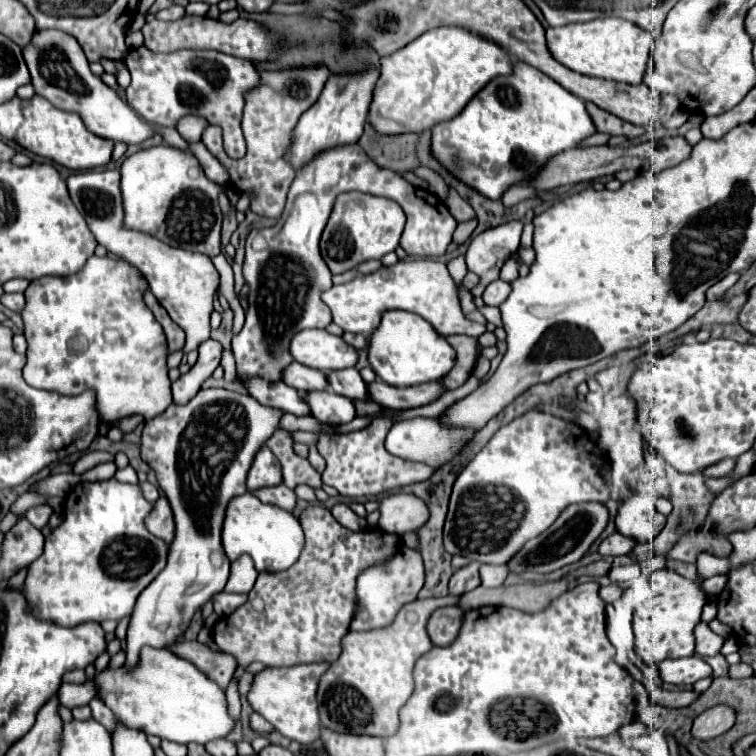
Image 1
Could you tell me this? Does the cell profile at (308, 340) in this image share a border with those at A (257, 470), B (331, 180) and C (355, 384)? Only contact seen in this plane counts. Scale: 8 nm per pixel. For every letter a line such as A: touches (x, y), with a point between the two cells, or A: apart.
A: apart
B: touches (299, 332)
C: touches (341, 369)

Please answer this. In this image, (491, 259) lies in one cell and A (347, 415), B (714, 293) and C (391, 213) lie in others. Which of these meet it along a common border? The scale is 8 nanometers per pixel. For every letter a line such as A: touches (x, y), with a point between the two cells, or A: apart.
A: apart
B: apart
C: apart

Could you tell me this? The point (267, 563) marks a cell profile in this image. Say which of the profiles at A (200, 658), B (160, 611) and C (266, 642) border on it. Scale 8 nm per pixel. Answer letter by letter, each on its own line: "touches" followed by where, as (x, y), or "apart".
A: apart
B: touches (222, 526)
C: touches (299, 556)

